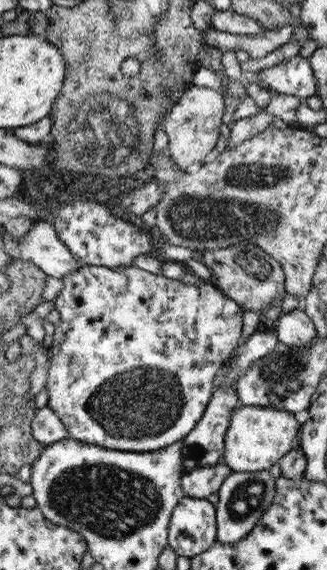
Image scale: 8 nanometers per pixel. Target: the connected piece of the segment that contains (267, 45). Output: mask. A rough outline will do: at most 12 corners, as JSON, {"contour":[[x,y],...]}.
{"contour":[[285,24],[259,35],[229,33],[233,49],[261,59],[291,40]]}

